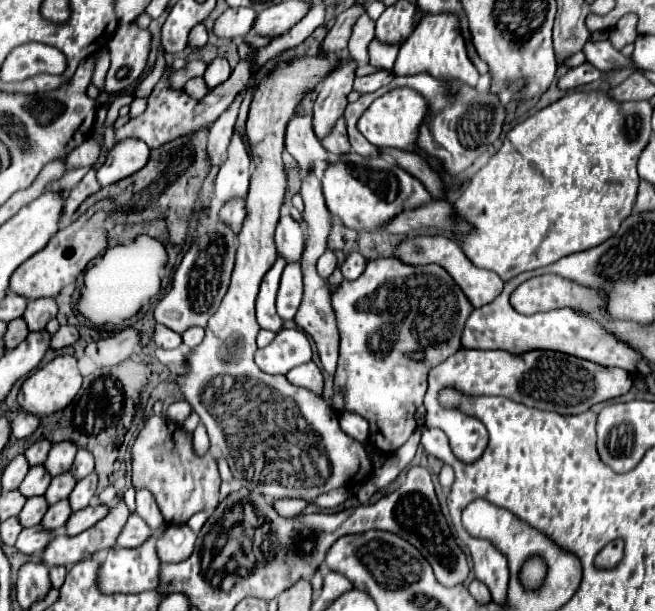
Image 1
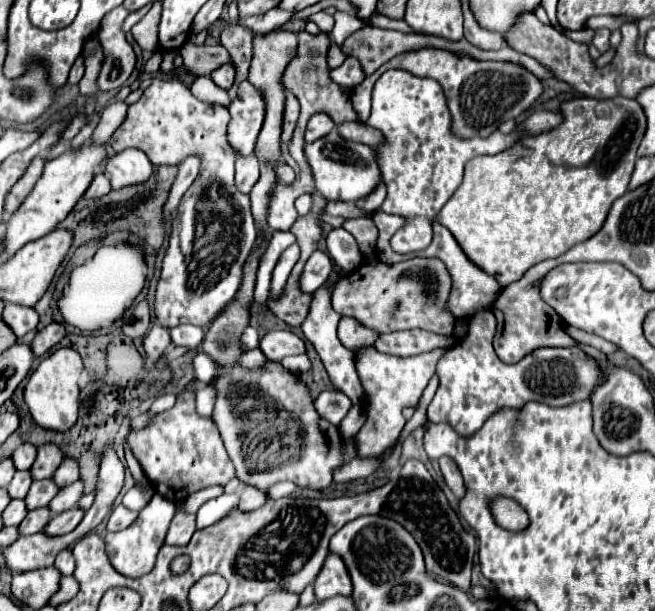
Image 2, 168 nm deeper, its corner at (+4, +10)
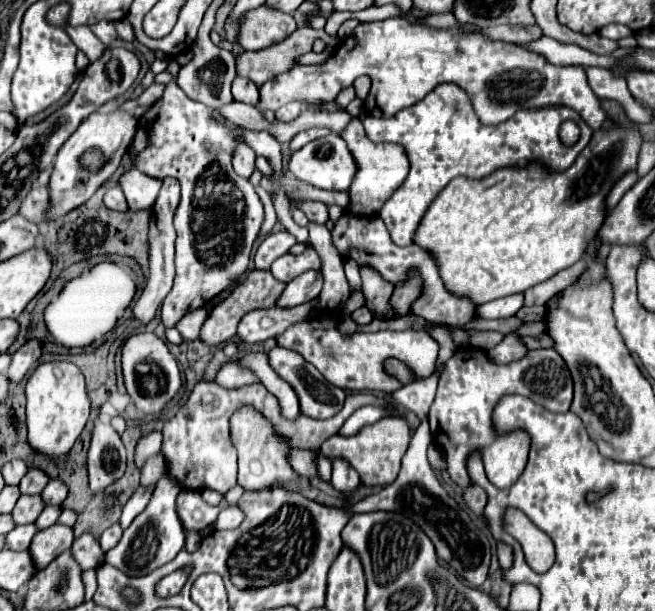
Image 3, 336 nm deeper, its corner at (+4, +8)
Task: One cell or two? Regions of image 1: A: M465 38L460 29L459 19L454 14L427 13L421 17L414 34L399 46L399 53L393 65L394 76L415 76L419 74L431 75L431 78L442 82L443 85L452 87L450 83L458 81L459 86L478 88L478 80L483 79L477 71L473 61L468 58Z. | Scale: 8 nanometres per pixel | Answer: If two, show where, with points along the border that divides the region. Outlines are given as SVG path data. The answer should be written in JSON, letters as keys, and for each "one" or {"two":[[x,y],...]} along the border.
{"A":"one"}

